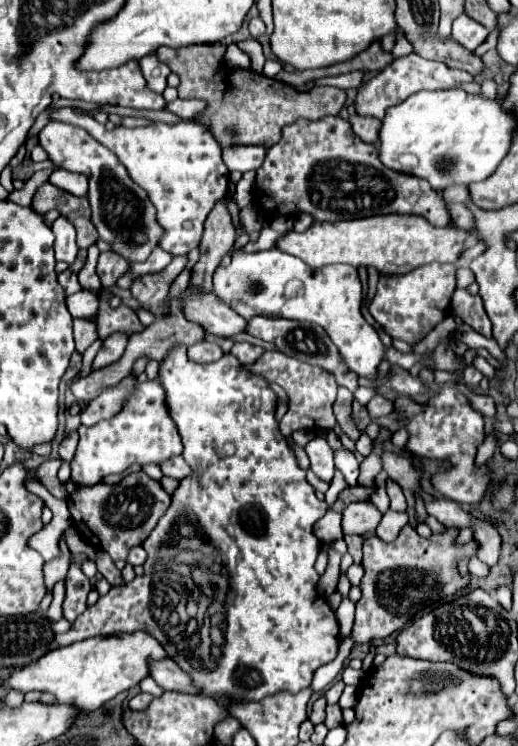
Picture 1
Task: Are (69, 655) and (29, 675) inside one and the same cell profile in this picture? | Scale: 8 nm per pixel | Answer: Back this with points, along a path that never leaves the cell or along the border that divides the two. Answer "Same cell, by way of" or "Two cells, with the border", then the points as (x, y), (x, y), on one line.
Same cell, by way of (51, 672)

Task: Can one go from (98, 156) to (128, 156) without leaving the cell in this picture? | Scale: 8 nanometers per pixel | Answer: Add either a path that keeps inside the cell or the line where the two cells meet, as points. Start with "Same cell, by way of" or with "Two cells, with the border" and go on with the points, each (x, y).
Two cells, with the border (73, 126), (84, 128), (95, 140), (98, 140), (105, 148), (111, 150), (119, 159), (119, 162), (127, 168), (131, 178), (147, 191)

